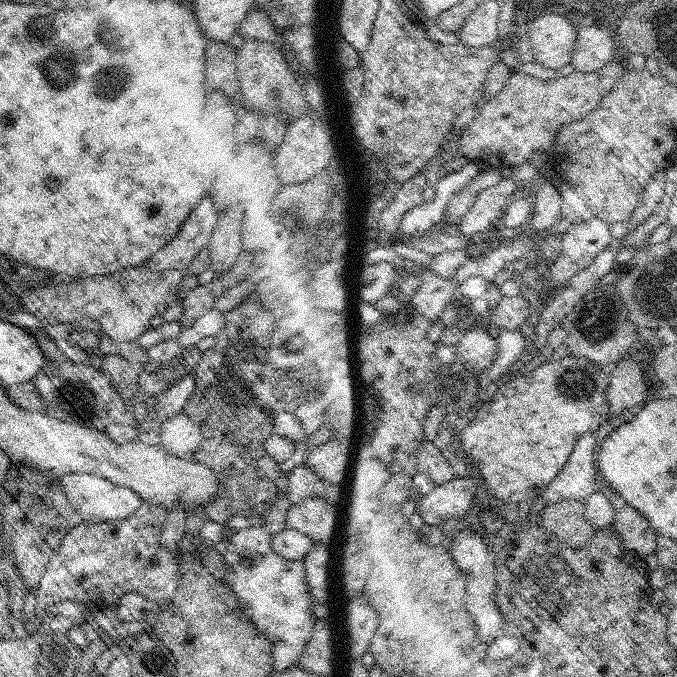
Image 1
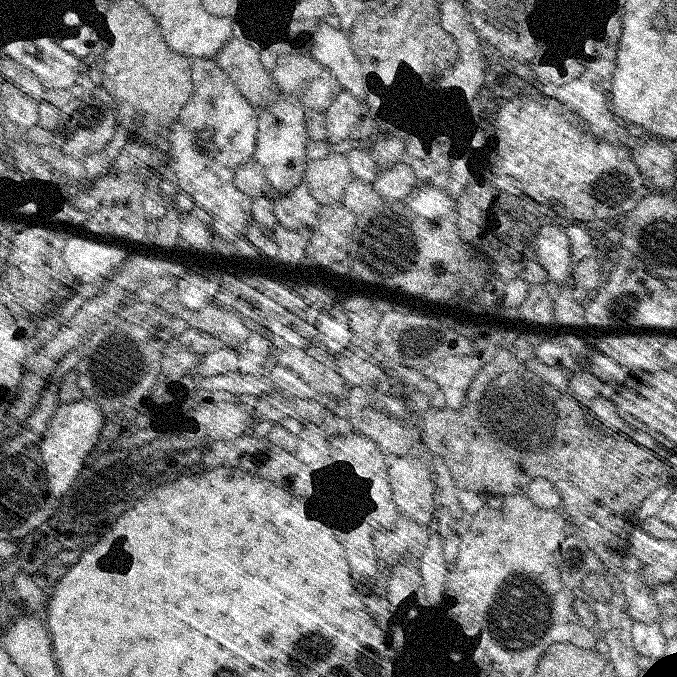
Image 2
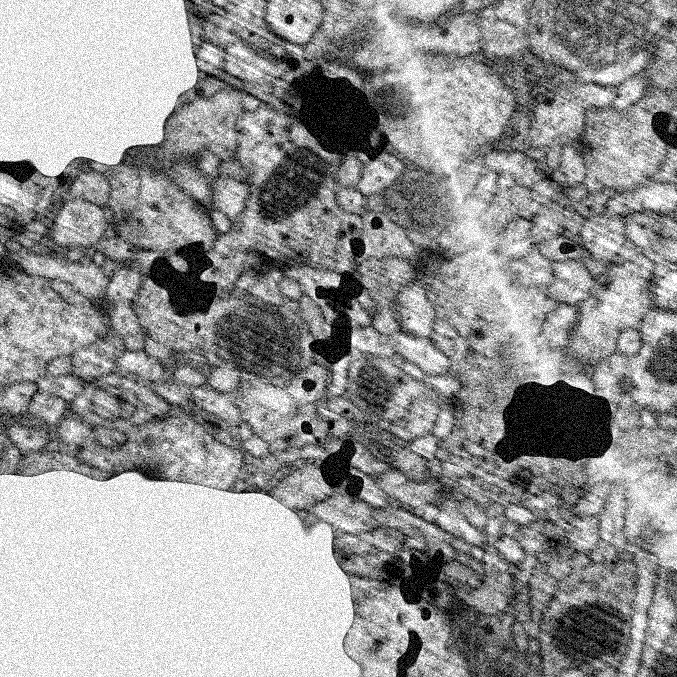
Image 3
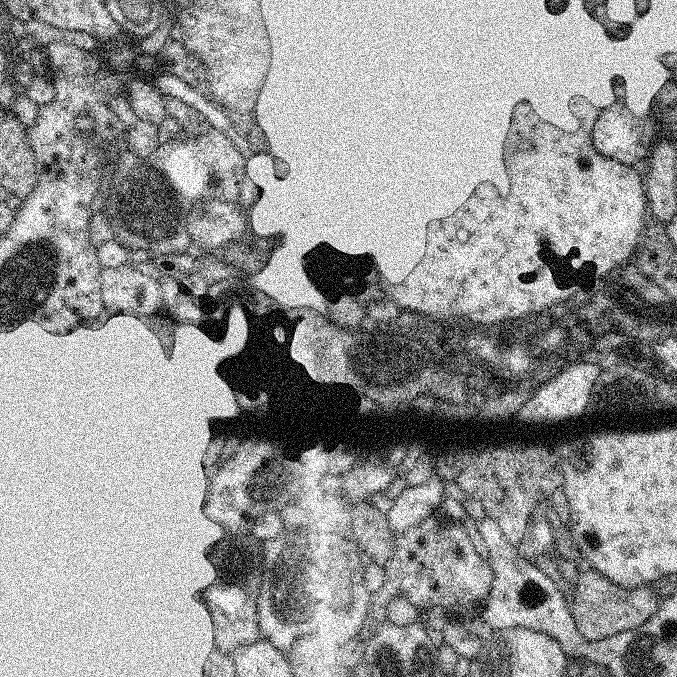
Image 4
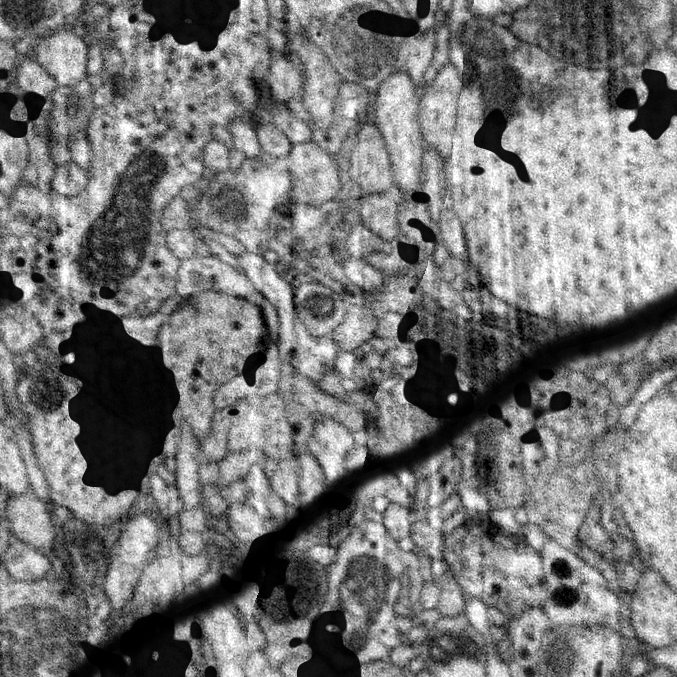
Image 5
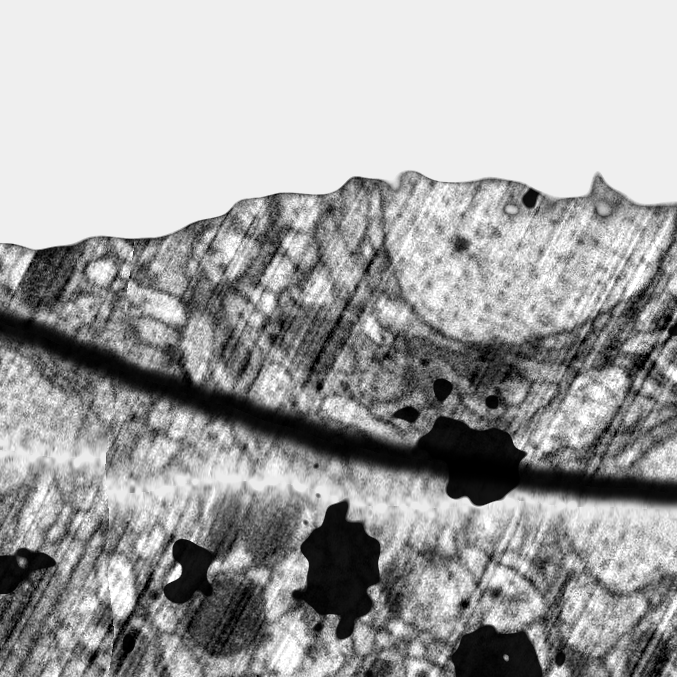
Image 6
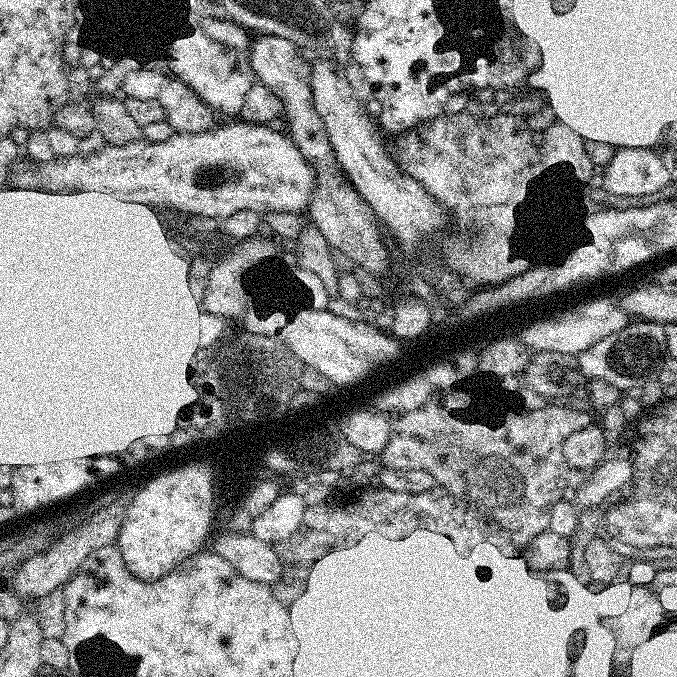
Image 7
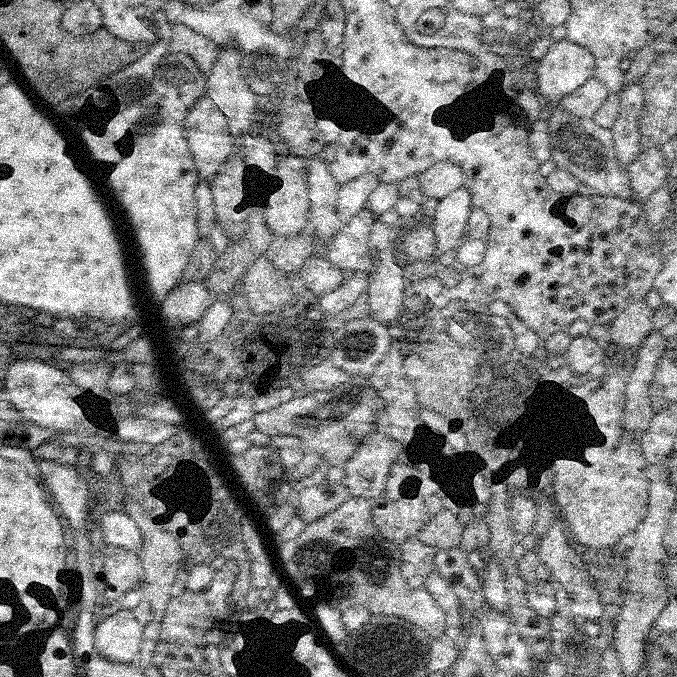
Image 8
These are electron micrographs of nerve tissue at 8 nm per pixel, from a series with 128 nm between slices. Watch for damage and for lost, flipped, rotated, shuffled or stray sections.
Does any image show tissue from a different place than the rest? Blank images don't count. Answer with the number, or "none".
7

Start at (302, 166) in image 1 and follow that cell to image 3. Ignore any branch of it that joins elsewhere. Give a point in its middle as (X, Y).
(308, 484)

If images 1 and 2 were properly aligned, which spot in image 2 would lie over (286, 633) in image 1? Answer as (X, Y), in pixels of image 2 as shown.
(212, 85)

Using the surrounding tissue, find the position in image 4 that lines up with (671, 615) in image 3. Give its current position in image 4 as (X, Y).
(497, 474)

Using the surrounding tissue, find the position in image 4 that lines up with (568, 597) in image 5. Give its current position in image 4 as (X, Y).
(511, 586)

